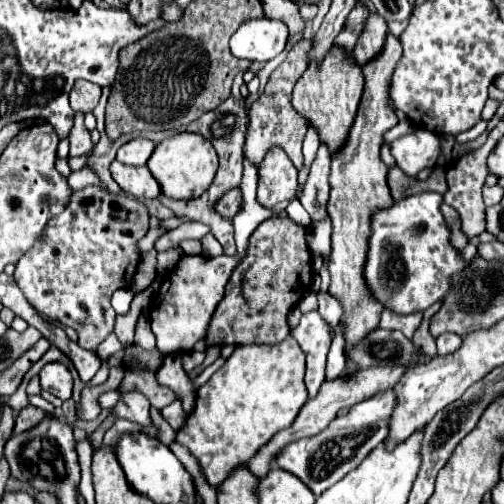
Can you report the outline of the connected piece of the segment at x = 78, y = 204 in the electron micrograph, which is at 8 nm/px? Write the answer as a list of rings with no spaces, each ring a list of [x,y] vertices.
[[[95,185],[83,187],[83,189],[79,189],[79,191],[75,191],[75,193],[71,195],[71,199],[69,199],[69,203],[67,203],[63,215],[55,215],[55,219],[51,219],[51,223],[47,223],[47,231],[43,231],[43,239],[39,239],[39,243],[35,243],[35,247],[31,247],[31,251],[27,251],[27,255],[23,255],[23,257],[19,259],[19,263],[17,263],[17,267],[15,267],[15,275],[13,275],[13,277],[15,277],[15,283],[19,285],[19,289],[21,289],[23,295],[27,297],[27,301],[35,307],[35,311],[37,311],[41,317],[53,319],[53,321],[57,321],[57,323],[61,323],[61,325],[67,325],[67,327],[73,327],[73,329],[77,331],[77,343],[79,343],[79,347],[89,349],[89,351],[95,351],[97,345],[99,345],[101,341],[105,341],[107,335],[113,331],[113,323],[115,323],[117,313],[115,313],[113,307],[111,307],[111,295],[113,295],[117,289],[129,289],[129,287],[133,285],[133,277],[135,277],[135,273],[137,273],[137,265],[139,265],[139,259],[141,259],[139,251],[141,251],[141,253],[147,253],[149,249],[153,249],[153,245],[155,245],[155,241],[157,241],[157,239],[153,239],[151,235],[147,235],[147,231],[149,231],[149,217],[151,217],[151,215],[149,215],[149,211],[147,211],[147,207],[145,207],[143,203],[139,203],[137,199],[123,197],[123,195],[115,195],[115,193],[109,193],[109,191],[105,191],[105,189],[101,189],[101,187],[95,187]]]

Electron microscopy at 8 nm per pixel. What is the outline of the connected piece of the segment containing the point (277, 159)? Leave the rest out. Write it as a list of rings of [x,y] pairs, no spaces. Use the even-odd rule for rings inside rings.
[[[271,147],[263,159],[263,165],[259,165],[257,203],[265,209],[273,209],[277,203],[295,197],[295,193],[297,169],[281,147]]]

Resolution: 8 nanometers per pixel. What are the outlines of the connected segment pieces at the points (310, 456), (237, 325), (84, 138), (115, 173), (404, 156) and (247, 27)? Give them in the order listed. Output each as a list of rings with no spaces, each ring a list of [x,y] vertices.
[[[393,389],[379,391],[379,395],[373,395],[371,399],[353,405],[347,415],[335,417],[329,423],[329,427],[319,435],[289,443],[275,459],[275,463],[281,469],[297,475],[315,495],[321,495],[333,483],[343,479],[355,465],[359,465],[371,453],[371,449],[377,447],[387,437],[389,419],[395,405],[397,405],[397,395]]]
[[[281,211],[279,219],[267,219],[251,235],[247,255],[233,271],[225,289],[225,297],[211,317],[211,327],[205,335],[207,347],[239,343],[279,343],[289,335],[289,311],[311,289],[311,283],[313,267],[311,251],[305,241],[305,229],[295,225],[287,217],[287,213]]]
[[[75,115],[75,125],[71,129],[71,135],[69,135],[69,143],[71,143],[71,157],[77,157],[77,155],[89,155],[93,151],[93,141],[91,141],[91,135],[89,131],[85,129],[83,125],[83,115]]]
[[[113,161],[109,171],[111,171],[111,177],[117,181],[117,185],[123,191],[127,191],[139,199],[155,199],[161,193],[161,187],[157,185],[155,177],[151,175],[151,171],[145,165],[129,167],[119,161]]]
[[[417,129],[391,143],[391,153],[405,175],[415,177],[421,169],[431,169],[441,153],[439,137],[427,129]]]
[[[249,19],[231,37],[229,49],[237,59],[265,63],[285,49],[289,29],[281,21]]]

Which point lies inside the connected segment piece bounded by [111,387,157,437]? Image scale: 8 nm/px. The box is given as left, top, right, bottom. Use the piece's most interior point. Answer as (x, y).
(133, 405)

